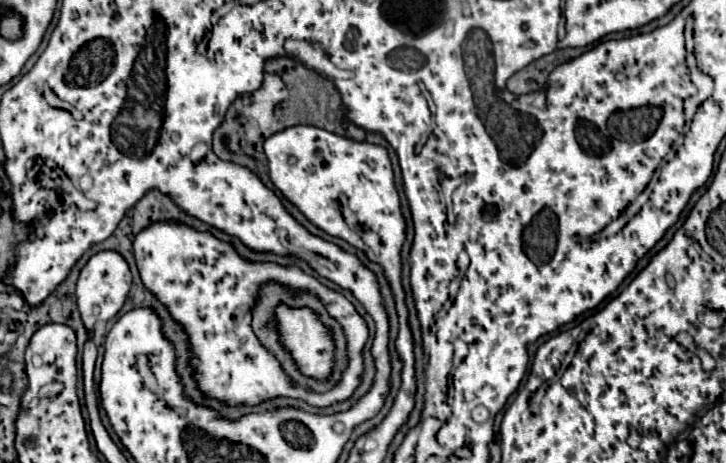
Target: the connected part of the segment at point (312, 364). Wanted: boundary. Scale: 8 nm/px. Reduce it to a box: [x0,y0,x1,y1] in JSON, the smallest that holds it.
[279,308,333,378]

